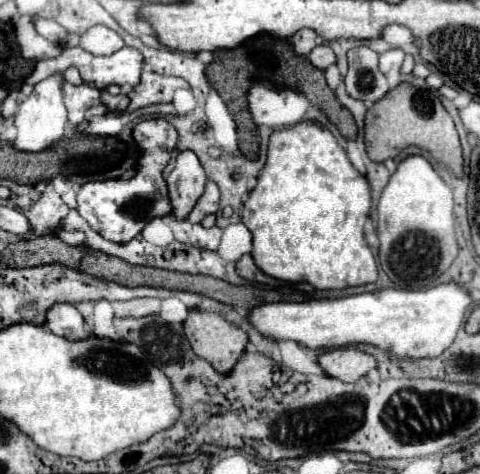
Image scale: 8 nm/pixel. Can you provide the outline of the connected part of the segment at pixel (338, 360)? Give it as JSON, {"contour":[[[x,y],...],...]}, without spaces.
{"contour":[[[341,347],[323,353],[319,357],[319,365],[329,377],[341,379],[345,383],[355,383],[365,377],[371,369],[375,369],[377,361],[369,353],[363,353],[359,349]]]}

